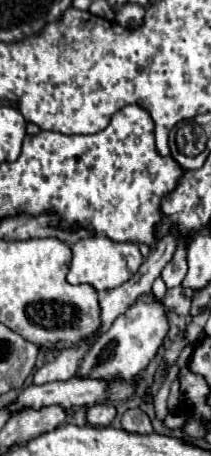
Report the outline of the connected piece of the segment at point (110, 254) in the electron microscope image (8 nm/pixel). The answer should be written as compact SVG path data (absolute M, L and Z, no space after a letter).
M89 236L85 240L79 240L77 244L71 246L73 260L69 264L67 280L69 284L89 284L97 292L101 290L111 290L133 278L133 274L139 270L143 256L133 242L113 242L107 236Z

